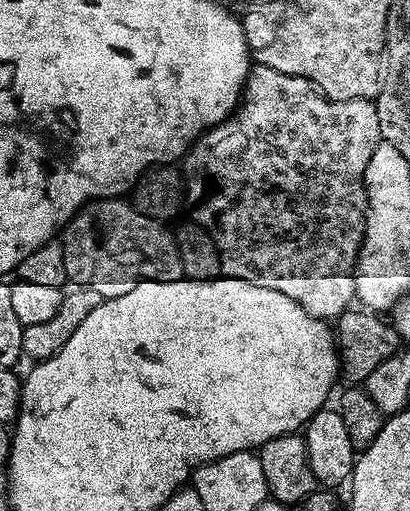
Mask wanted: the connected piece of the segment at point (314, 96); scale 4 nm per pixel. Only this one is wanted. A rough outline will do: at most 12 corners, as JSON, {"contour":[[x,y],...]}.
{"contour":[[256,64],[181,161],[222,276],[352,308],[374,100]]}

